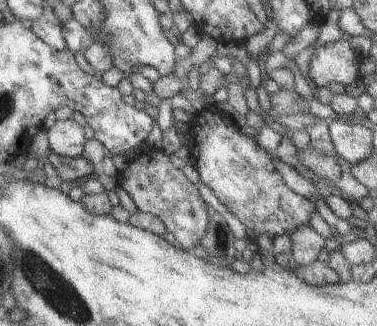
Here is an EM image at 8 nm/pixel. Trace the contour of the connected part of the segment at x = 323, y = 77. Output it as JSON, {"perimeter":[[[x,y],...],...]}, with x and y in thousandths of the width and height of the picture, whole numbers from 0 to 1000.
{"perimeter":[[[915,120],[846,141],[825,175],[820,236],[849,264],[899,255],[918,267],[950,245],[958,175],[942,166]]]}

